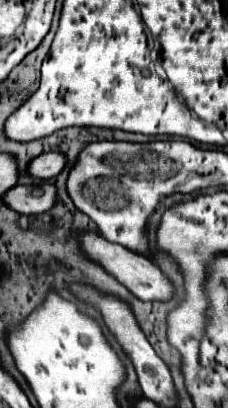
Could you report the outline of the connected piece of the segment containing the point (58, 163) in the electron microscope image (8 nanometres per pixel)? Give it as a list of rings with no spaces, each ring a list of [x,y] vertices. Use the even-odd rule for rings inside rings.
[[[49,151],[49,153],[41,153],[37,157],[33,157],[25,169],[27,175],[35,177],[35,179],[51,179],[55,177],[65,165],[65,157],[57,151]]]

